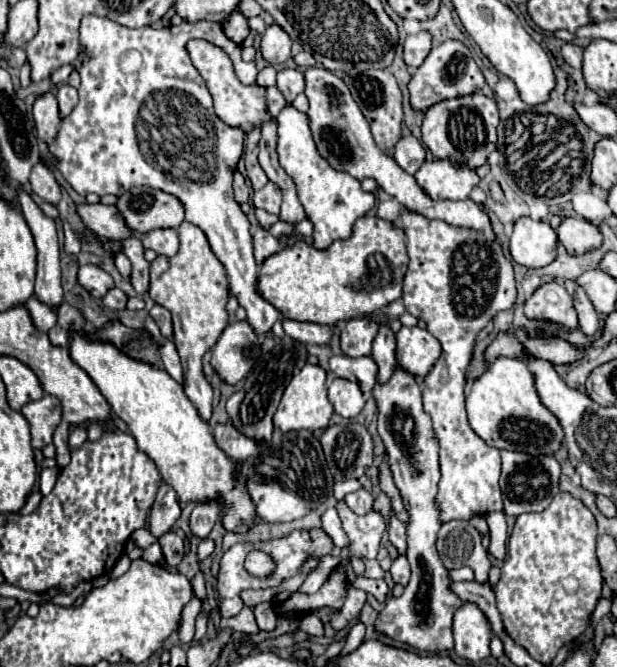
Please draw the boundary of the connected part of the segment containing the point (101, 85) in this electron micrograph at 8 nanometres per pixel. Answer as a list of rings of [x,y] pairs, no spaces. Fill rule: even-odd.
[[[85,17],[81,21],[81,45],[89,53],[89,61],[79,69],[79,103],[71,115],[61,121],[55,139],[49,143],[49,151],[55,155],[55,165],[65,181],[83,197],[89,193],[97,193],[99,197],[105,193],[121,197],[123,191],[141,185],[157,187],[175,195],[185,205],[185,219],[203,229],[213,253],[225,265],[231,291],[247,311],[249,325],[257,335],[267,335],[281,313],[257,293],[257,263],[253,257],[249,221],[233,199],[231,189],[231,175],[241,157],[245,133],[225,125],[215,115],[205,81],[197,79],[197,69],[193,67],[189,53],[185,53],[185,45],[191,39],[207,39],[221,47],[233,61],[239,81],[243,85],[255,85],[255,63],[245,63],[241,59],[241,47],[225,37],[221,23],[197,21],[165,29],[129,29],[105,17]]]

